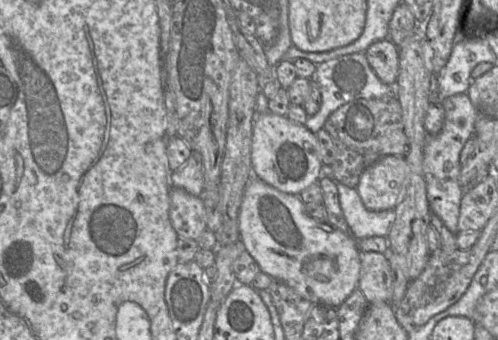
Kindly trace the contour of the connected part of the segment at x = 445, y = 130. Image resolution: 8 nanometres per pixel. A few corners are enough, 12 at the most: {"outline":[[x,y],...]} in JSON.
{"outline":[[467,93],[443,100],[442,130],[426,133],[431,212],[454,234],[464,189],[460,154],[478,111]]}

